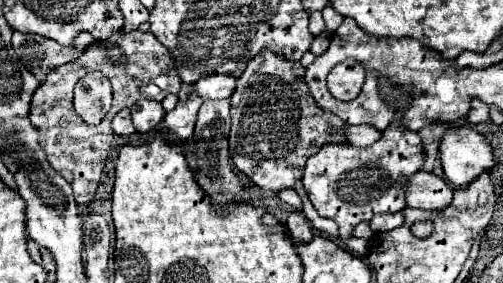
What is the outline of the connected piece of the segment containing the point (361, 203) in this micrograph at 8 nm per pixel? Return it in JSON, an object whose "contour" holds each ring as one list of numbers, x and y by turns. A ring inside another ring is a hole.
{"contour":[[380,78,380,94,382,98,386,98,386,104,392,104,392,108,398,110,390,126,384,130,382,138,366,148,358,148,352,144,326,144,320,148,318,154,308,158,302,178,306,194,316,212,338,224,340,238,358,256,366,256,368,242,350,236,356,224,368,222,378,212,384,214,404,210,406,180,420,172,424,166,424,148,420,136,406,130,402,124,404,112,410,106,412,96,402,92,402,88,398,86,392,86,386,78]]}

